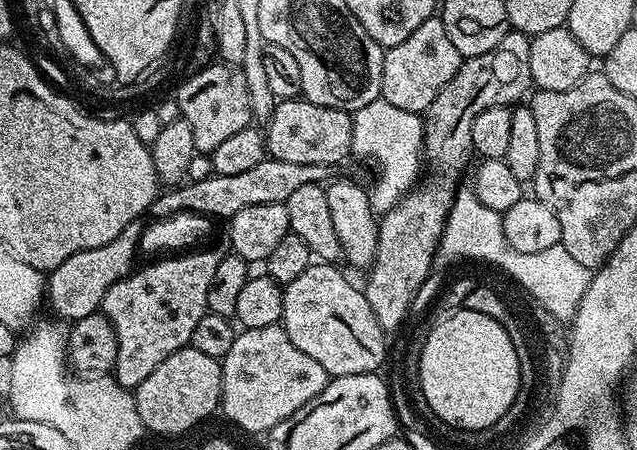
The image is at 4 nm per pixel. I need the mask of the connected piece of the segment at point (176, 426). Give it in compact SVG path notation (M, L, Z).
M189 347L176 351L144 379L132 393L143 426L154 433L186 433L219 408L222 400L222 363Z

